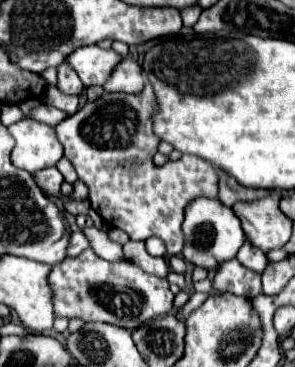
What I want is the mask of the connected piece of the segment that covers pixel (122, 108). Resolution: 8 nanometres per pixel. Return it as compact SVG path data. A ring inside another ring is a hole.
M151 83L144 85L139 95L127 93L103 93L97 101L83 105L75 115L61 121L55 131L65 147L65 157L73 163L81 181L89 185L89 201L91 207L101 215L101 219L109 227L117 227L129 233L131 239L149 239L161 237L167 247L167 255L179 255L183 249L183 209L195 197L217 197L217 173L211 163L199 157L181 157L179 161L169 161L169 165L157 167L153 165L153 155L159 147L159 137L153 133L151 117L155 113L155 93L151 91Z

